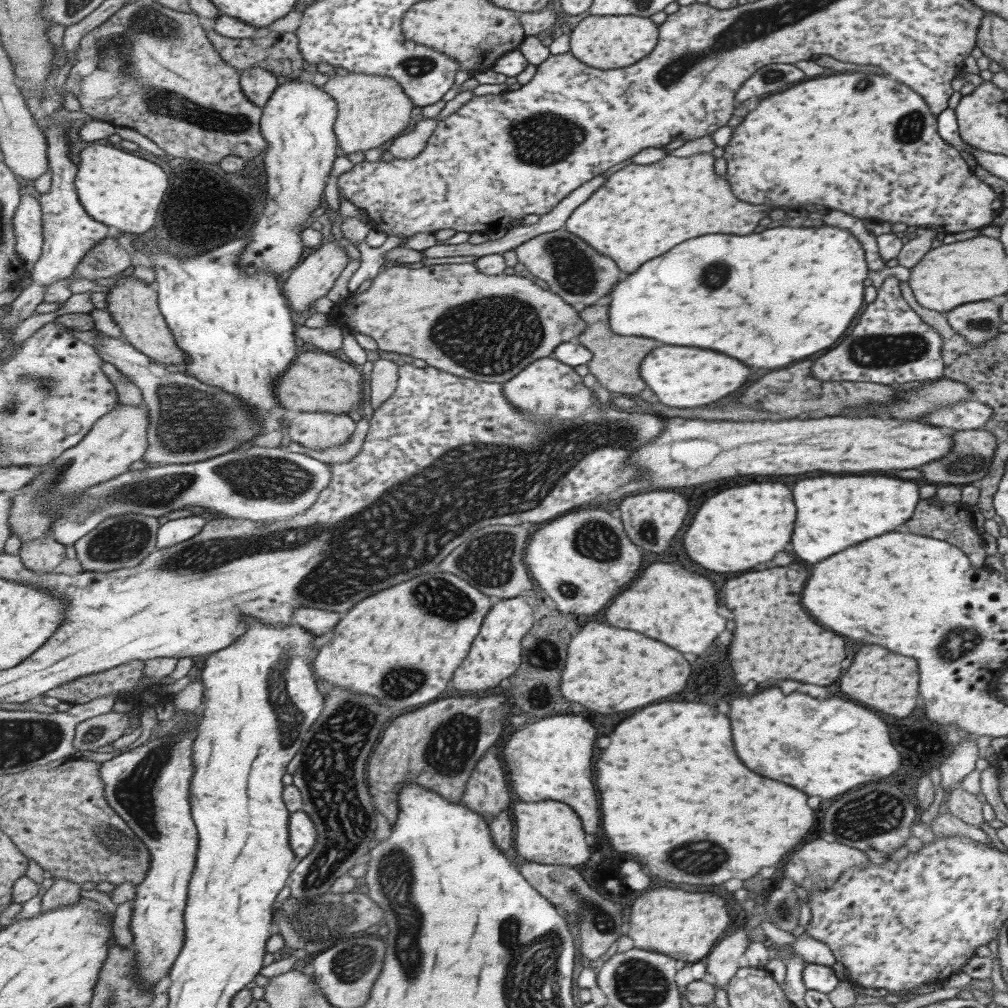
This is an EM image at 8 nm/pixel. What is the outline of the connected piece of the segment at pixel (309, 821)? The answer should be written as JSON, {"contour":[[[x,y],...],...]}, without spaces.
{"contour":[[[304,810],[292,812],[290,816],[290,845],[298,862],[307,858],[318,843],[319,831],[310,813]]]}

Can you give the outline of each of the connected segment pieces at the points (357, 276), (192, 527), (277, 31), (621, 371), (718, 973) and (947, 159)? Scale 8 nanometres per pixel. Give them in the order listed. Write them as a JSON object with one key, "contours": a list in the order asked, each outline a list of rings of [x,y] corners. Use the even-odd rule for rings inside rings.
{"contours":[[[[390,236],[387,242],[379,248],[369,246],[369,243],[366,241],[355,244],[360,254],[361,266],[359,266],[359,270],[355,272],[352,279],[347,283],[347,289],[350,294],[354,292],[362,282],[369,282],[369,280],[372,282],[374,278],[377,278],[377,276],[382,273],[381,266],[387,261],[386,254],[394,248],[399,247],[400,242],[402,242],[402,240],[399,237]]],[[[190,515],[176,520],[167,521],[158,530],[158,548],[171,548],[179,543],[197,536],[208,520],[201,516]]],[[[295,8],[295,11],[291,11],[285,18],[278,20],[268,35],[257,39],[223,36],[212,27],[207,32],[214,43],[214,47],[222,53],[226,62],[234,65],[240,72],[258,66],[277,76],[283,76],[284,80],[298,79],[305,72],[306,61],[299,48],[300,42],[296,35],[296,30],[301,26],[303,15],[304,13],[299,12],[299,8]]],[[[606,301],[584,307],[579,315],[585,320],[586,328],[577,336],[576,342],[589,349],[591,358],[586,362],[589,374],[593,374],[598,386],[602,386],[608,392],[617,394],[635,395],[645,388],[645,382],[639,376],[638,366],[641,359],[649,350],[657,348],[655,340],[649,338],[631,338],[619,336],[610,331],[607,318],[608,305]]],[[[739,926],[714,944],[704,956],[703,963],[707,972],[713,976],[712,985],[715,989],[724,987],[743,964],[742,954],[751,942],[747,936],[747,931]]],[[[853,72],[853,74],[835,74],[827,78],[815,78],[801,82],[785,92],[773,94],[757,104],[743,122],[733,130],[729,142],[723,147],[723,160],[727,164],[725,180],[731,186],[735,198],[749,204],[767,204],[767,206],[783,206],[797,208],[797,204],[821,204],[825,209],[837,210],[858,219],[870,218],[880,222],[901,222],[908,227],[928,227],[946,233],[965,232],[965,230],[981,229],[991,225],[995,216],[1002,210],[1002,196],[995,194],[987,184],[973,175],[971,168],[962,160],[959,151],[941,140],[936,132],[936,115],[931,114],[925,101],[908,86],[899,81],[887,80],[873,74]]]]}

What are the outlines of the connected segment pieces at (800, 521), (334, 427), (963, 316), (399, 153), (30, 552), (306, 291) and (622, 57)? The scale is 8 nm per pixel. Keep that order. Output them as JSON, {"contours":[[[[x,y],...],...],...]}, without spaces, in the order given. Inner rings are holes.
{"contours":[[[[817,476],[795,482],[793,502],[797,508],[791,546],[793,552],[815,564],[843,548],[881,536],[901,526],[913,514],[919,494],[913,482],[885,476]]],[[[300,412],[290,422],[289,435],[307,449],[325,450],[349,442],[355,430],[357,421],[347,414]]],[[[990,299],[960,304],[944,313],[948,325],[968,344],[984,344],[999,334],[999,309]]],[[[437,117],[425,118],[417,121],[414,129],[404,136],[397,137],[386,146],[387,151],[395,159],[410,159],[417,158],[427,147],[427,142],[431,139],[437,123],[440,119]]],[[[53,536],[22,542],[19,555],[31,571],[40,574],[53,572],[65,560],[67,548]]],[[[329,241],[316,247],[298,267],[290,272],[290,276],[282,286],[282,292],[285,293],[290,309],[295,312],[305,312],[307,308],[310,308],[309,310],[312,311],[311,306],[315,304],[315,300],[329,294],[329,290],[335,286],[337,278],[341,276],[341,272],[345,271],[350,261],[351,259],[347,256],[345,249],[339,247],[336,242]]],[[[588,15],[571,29],[568,37],[568,52],[577,60],[591,68],[616,69],[632,65],[653,50],[657,42],[658,26],[649,17]]]]}

